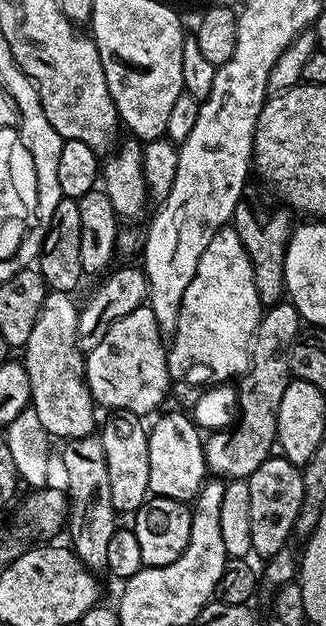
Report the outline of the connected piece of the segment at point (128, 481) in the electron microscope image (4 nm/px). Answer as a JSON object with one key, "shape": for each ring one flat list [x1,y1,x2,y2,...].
{"shape":[[113,411,108,421,103,421,98,437,105,452,106,471,109,475,110,498,117,513,135,513,148,499,150,458,148,457,148,428,141,417,132,412]]}

